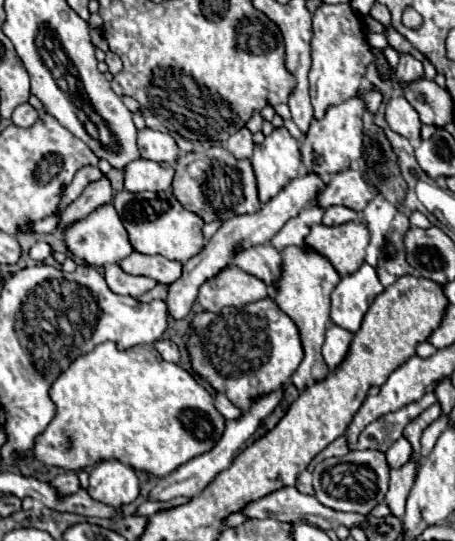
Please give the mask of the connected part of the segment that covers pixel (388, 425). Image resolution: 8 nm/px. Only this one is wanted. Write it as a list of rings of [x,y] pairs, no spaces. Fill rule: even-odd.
[[[428,393],[420,401],[410,403],[408,407],[402,407],[400,411],[394,411],[390,415],[384,415],[382,419],[376,419],[358,437],[358,449],[388,451],[388,447],[402,437],[404,427],[414,417],[418,417],[422,413],[422,409],[428,409],[434,401],[436,401],[436,395],[434,393]]]

